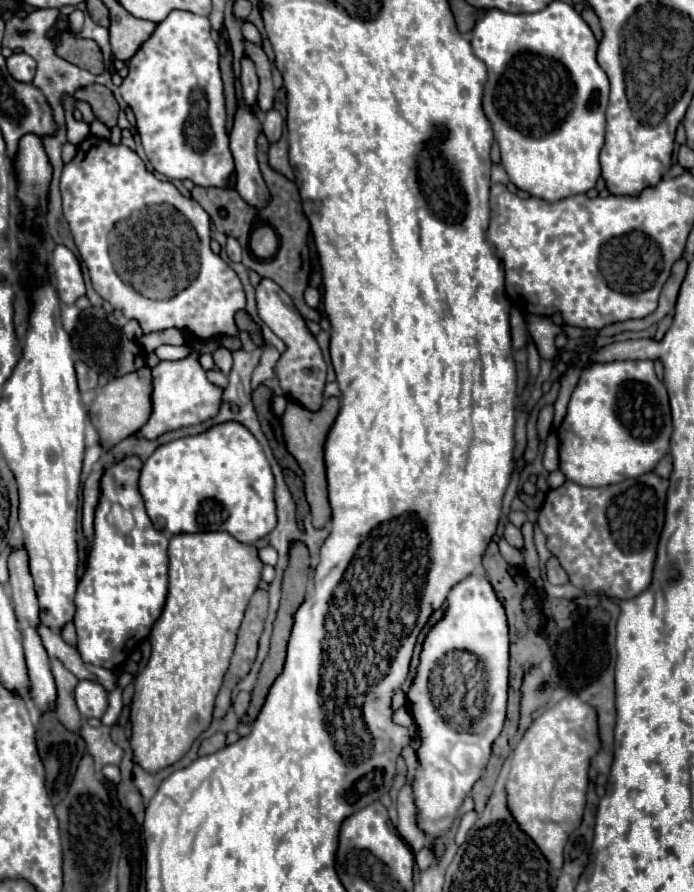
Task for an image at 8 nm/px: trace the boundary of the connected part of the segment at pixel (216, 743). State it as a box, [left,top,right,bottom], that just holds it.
[199,733,225,755]

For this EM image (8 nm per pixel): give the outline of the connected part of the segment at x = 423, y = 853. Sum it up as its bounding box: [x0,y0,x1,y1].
[415,847,433,871]

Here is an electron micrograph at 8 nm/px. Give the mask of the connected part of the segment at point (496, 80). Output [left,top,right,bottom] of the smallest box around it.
[471,1,609,203]

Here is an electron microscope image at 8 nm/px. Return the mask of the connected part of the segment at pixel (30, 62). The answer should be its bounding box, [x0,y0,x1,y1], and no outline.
[7,53,35,83]

